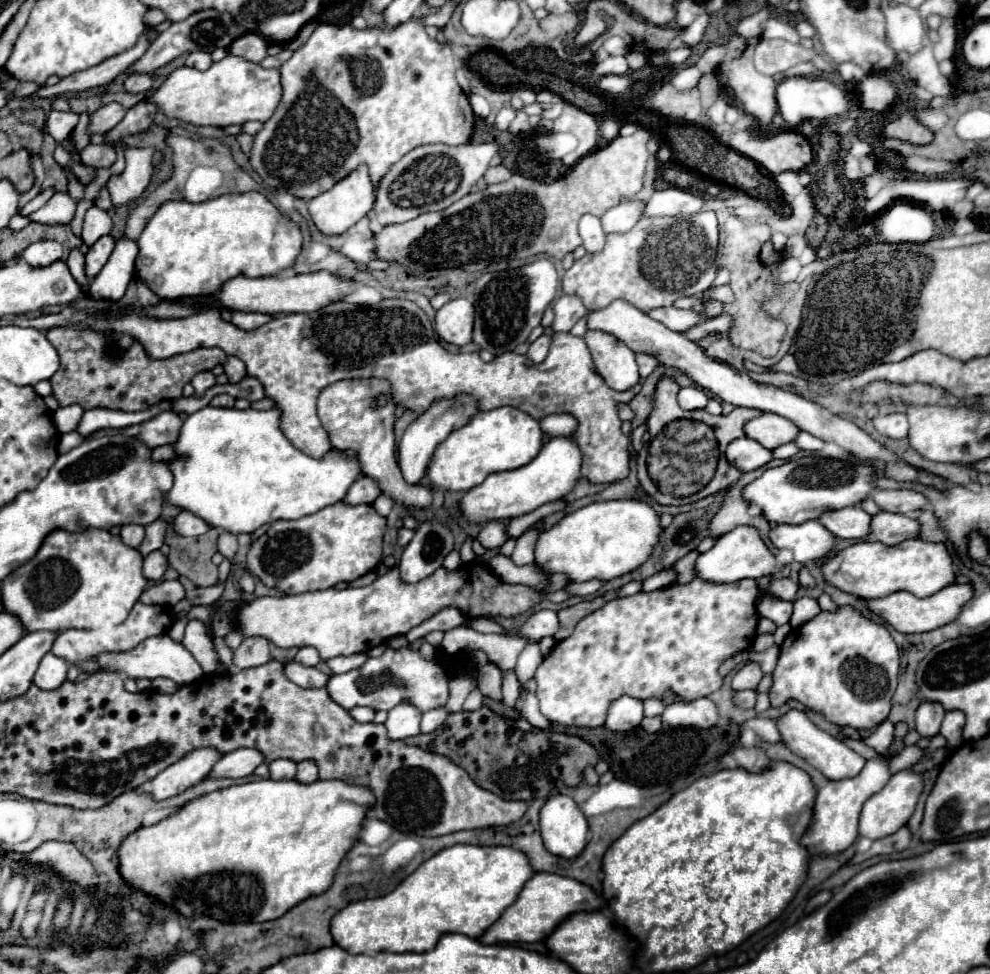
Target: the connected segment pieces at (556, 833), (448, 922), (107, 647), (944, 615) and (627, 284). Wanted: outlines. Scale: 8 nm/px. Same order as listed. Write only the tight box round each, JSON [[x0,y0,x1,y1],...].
[[540,795,588,859],[332,845,534,955],[52,603,174,673],[866,583,974,633],[562,211,718,313]]

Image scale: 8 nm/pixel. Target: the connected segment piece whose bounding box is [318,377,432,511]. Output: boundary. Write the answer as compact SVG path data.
M360 379L360 381L336 381L328 387L324 387L318 395L318 417L322 421L322 427L330 435L330 443L340 449L356 449L360 451L360 461L362 469L368 477L374 477L382 489L384 495L390 495L394 501L404 503L410 511L418 507L430 507L432 503L432 491L430 487L410 487L404 477L400 475L400 469L394 459L394 423L396 423L396 403L392 399L392 389L388 381L384 379Z

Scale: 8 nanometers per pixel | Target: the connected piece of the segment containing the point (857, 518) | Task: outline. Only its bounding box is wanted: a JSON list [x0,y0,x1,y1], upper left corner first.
[818,507,872,539]

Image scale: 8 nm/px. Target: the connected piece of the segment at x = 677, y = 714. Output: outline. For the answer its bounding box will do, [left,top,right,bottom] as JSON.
[662,699,718,729]

